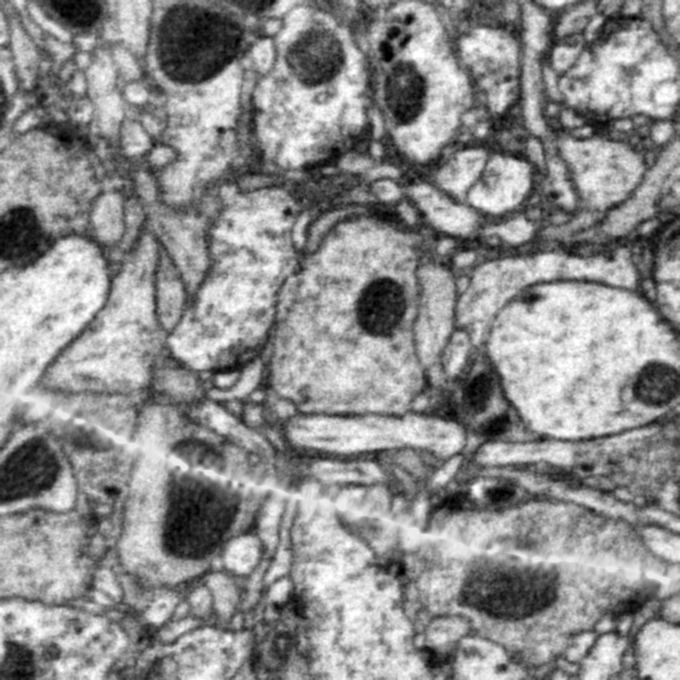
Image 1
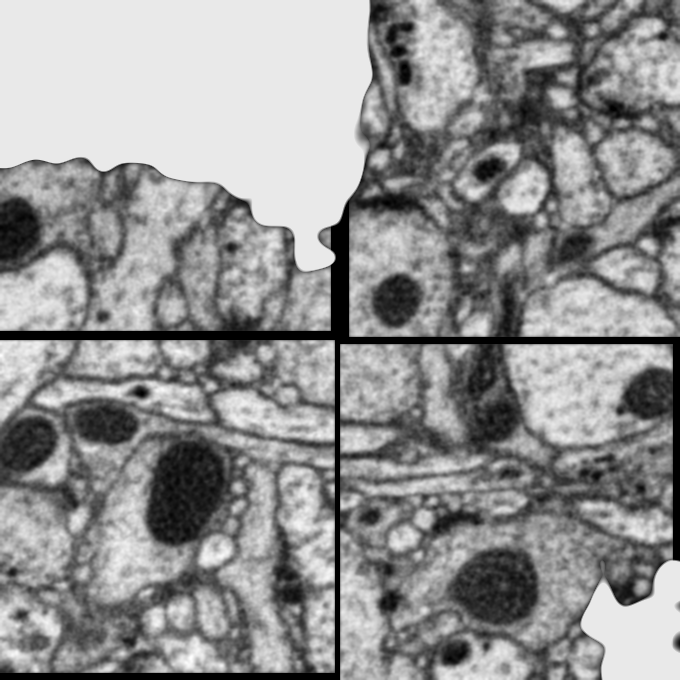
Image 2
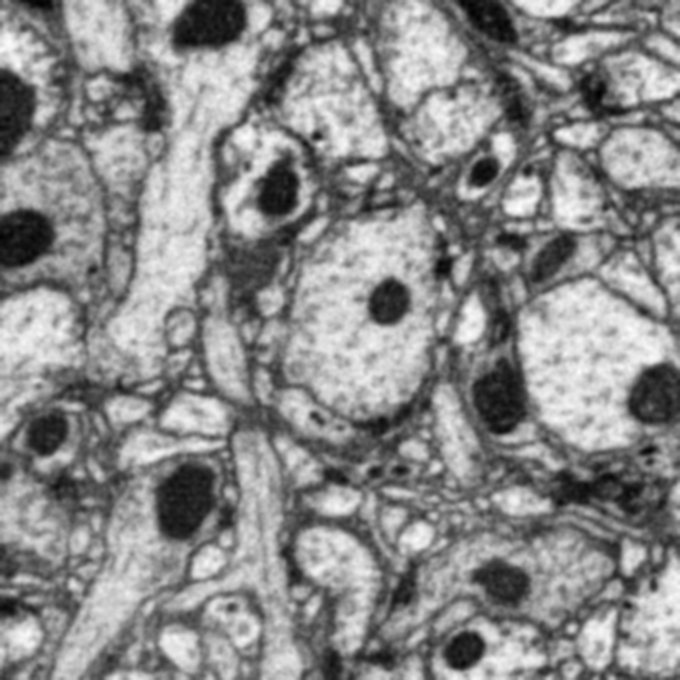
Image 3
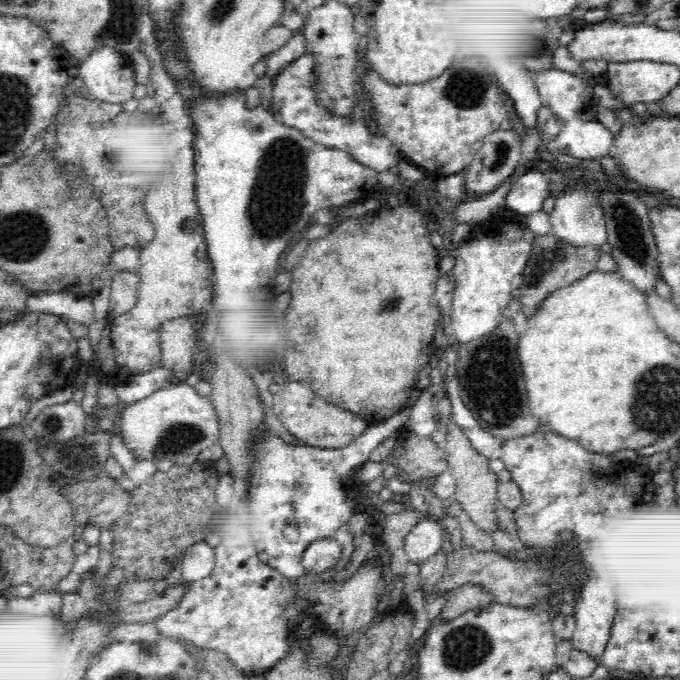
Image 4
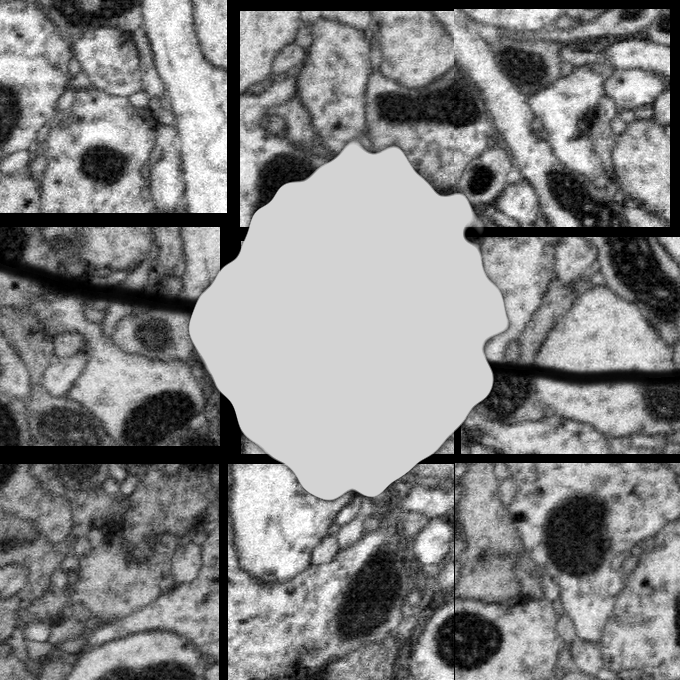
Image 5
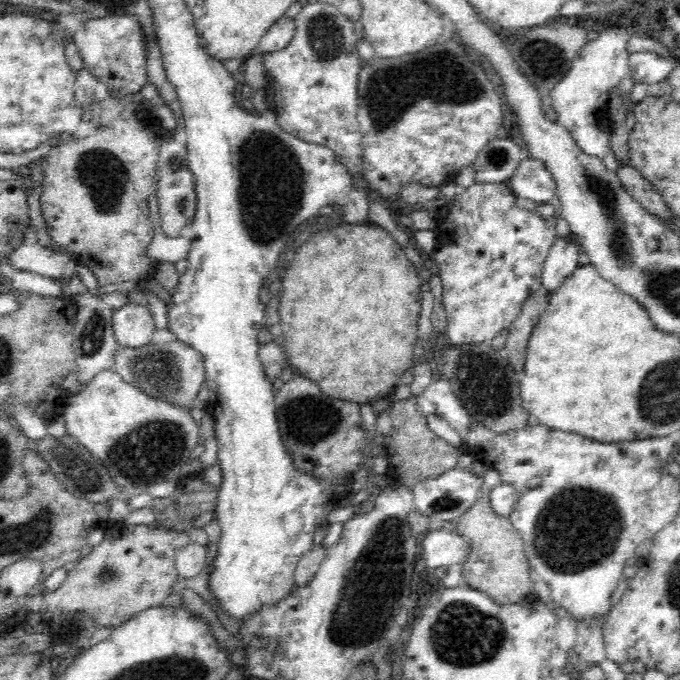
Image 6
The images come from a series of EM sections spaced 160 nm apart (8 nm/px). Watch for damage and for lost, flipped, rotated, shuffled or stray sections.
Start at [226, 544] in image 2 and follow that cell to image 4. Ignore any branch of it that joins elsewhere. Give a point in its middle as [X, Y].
[198, 562]

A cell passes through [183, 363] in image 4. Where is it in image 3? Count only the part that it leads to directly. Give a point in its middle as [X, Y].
[182, 326]

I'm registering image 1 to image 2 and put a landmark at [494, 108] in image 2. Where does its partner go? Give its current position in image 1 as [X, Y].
[478, 110]

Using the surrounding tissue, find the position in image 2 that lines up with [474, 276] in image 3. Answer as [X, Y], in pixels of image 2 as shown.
[483, 272]

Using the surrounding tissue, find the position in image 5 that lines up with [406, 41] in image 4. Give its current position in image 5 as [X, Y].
[417, 59]

